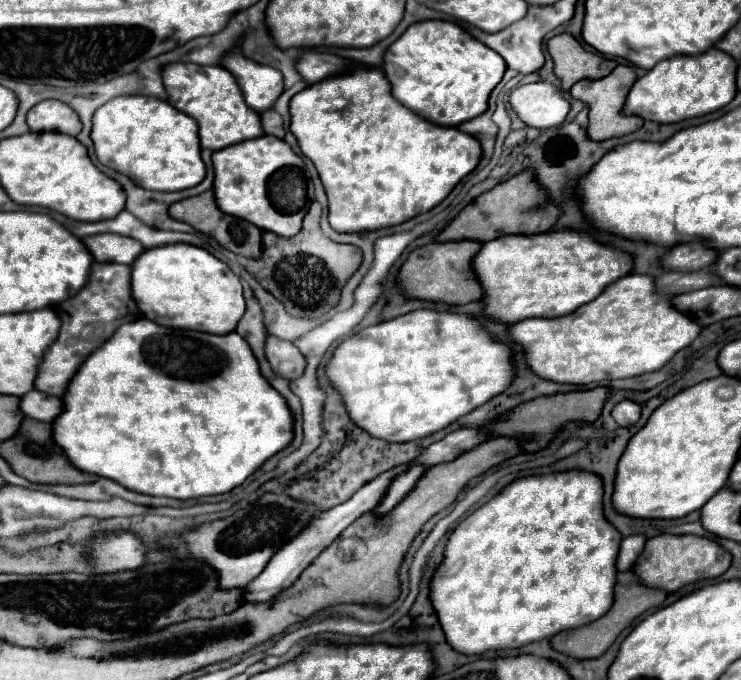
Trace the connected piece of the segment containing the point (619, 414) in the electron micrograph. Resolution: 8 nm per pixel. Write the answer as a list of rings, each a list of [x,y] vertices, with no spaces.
[[[623,400],[613,408],[613,418],[619,426],[631,426],[641,418],[641,406],[631,400]]]

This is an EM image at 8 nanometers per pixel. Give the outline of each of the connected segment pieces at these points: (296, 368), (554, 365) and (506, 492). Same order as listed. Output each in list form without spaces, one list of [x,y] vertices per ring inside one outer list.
[[[267,336],[265,354],[267,354],[267,360],[269,360],[273,372],[281,378],[295,380],[305,370],[305,358],[293,342],[279,340],[275,336]]]
[[[629,274],[615,284],[607,286],[601,296],[593,302],[583,304],[575,312],[559,318],[527,318],[511,326],[511,336],[525,348],[527,364],[531,370],[553,382],[567,384],[589,384],[615,378],[631,378],[643,372],[639,370],[661,370],[679,350],[687,348],[699,334],[699,326],[691,316],[683,314],[673,306],[673,296],[657,296],[653,292],[653,276],[649,274]]]
[[[567,470],[567,472],[551,472],[551,474],[535,474],[523,476],[507,484],[497,496],[493,496],[487,504],[475,510],[469,518],[465,518],[449,538],[445,548],[445,560],[433,576],[431,582],[431,602],[447,636],[447,642],[463,654],[481,654],[487,650],[503,650],[503,648],[519,648],[529,642],[537,642],[543,638],[551,638],[561,630],[577,628],[601,618],[609,604],[613,604],[613,584],[617,582],[617,554],[621,546],[619,530],[605,518],[603,514],[603,482],[595,472],[585,470]]]

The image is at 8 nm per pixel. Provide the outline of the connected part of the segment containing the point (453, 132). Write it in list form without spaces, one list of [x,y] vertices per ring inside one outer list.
[[[381,68],[333,76],[295,94],[291,100],[291,132],[299,140],[301,152],[315,164],[321,176],[329,198],[329,224],[337,232],[379,230],[429,212],[481,160],[481,144],[473,136],[457,128],[437,126],[399,104]]]

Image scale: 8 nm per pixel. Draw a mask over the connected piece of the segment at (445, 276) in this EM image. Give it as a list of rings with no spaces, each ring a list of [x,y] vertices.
[[[457,240],[457,242],[431,242],[427,246],[413,250],[399,272],[401,290],[413,298],[447,304],[467,304],[471,300],[481,300],[485,294],[471,266],[473,256],[477,256],[481,246],[483,246],[481,242]]]

